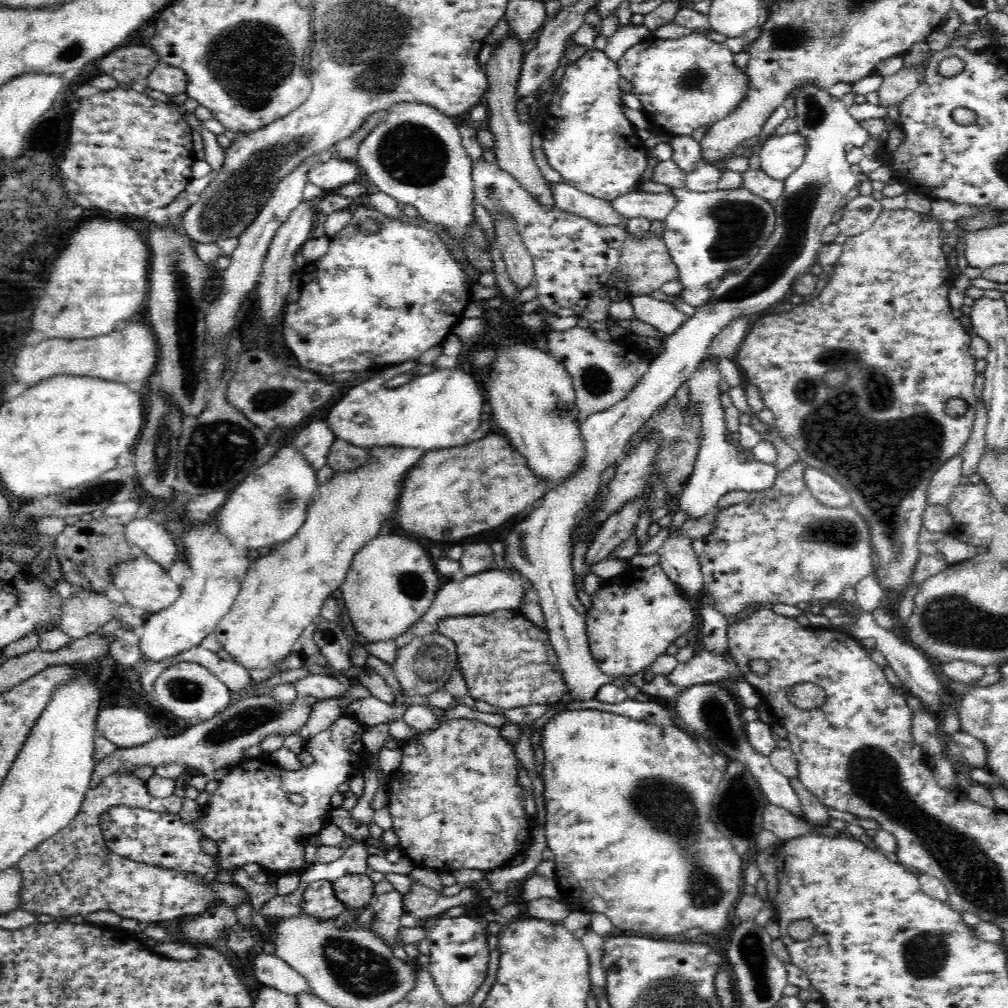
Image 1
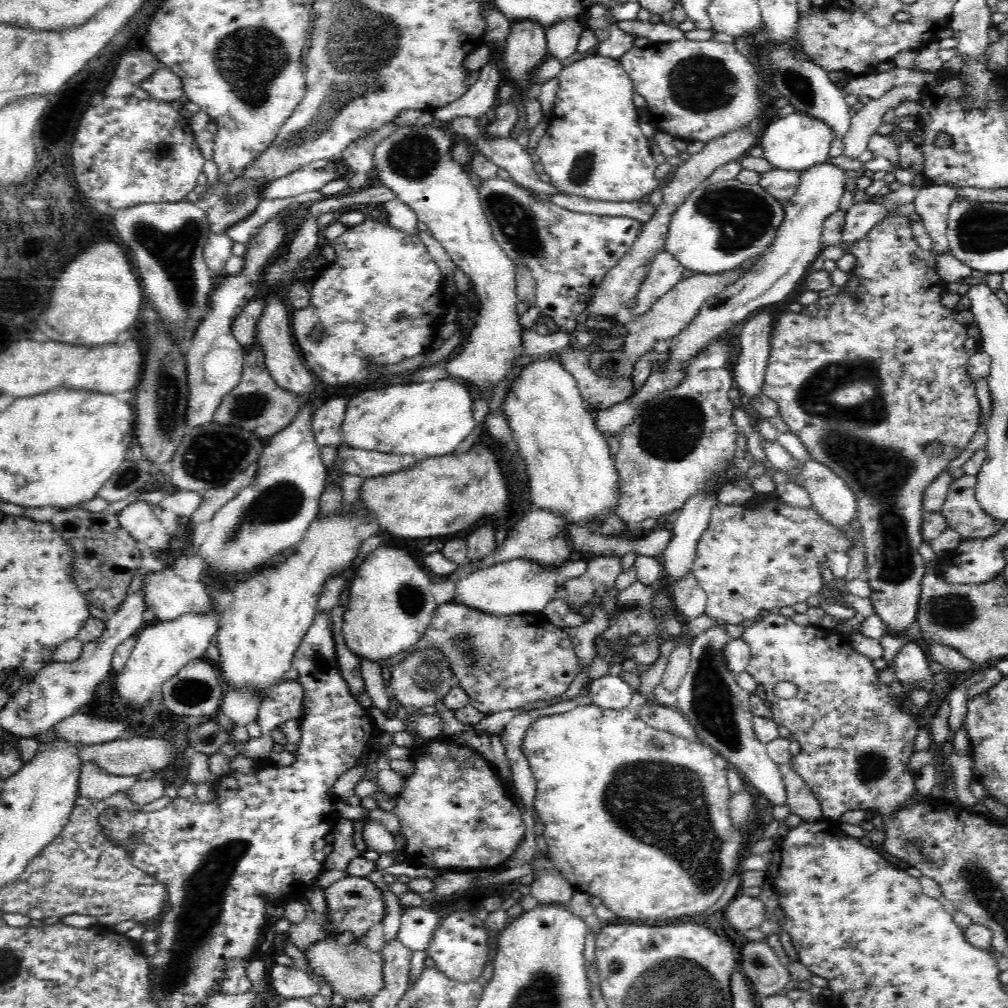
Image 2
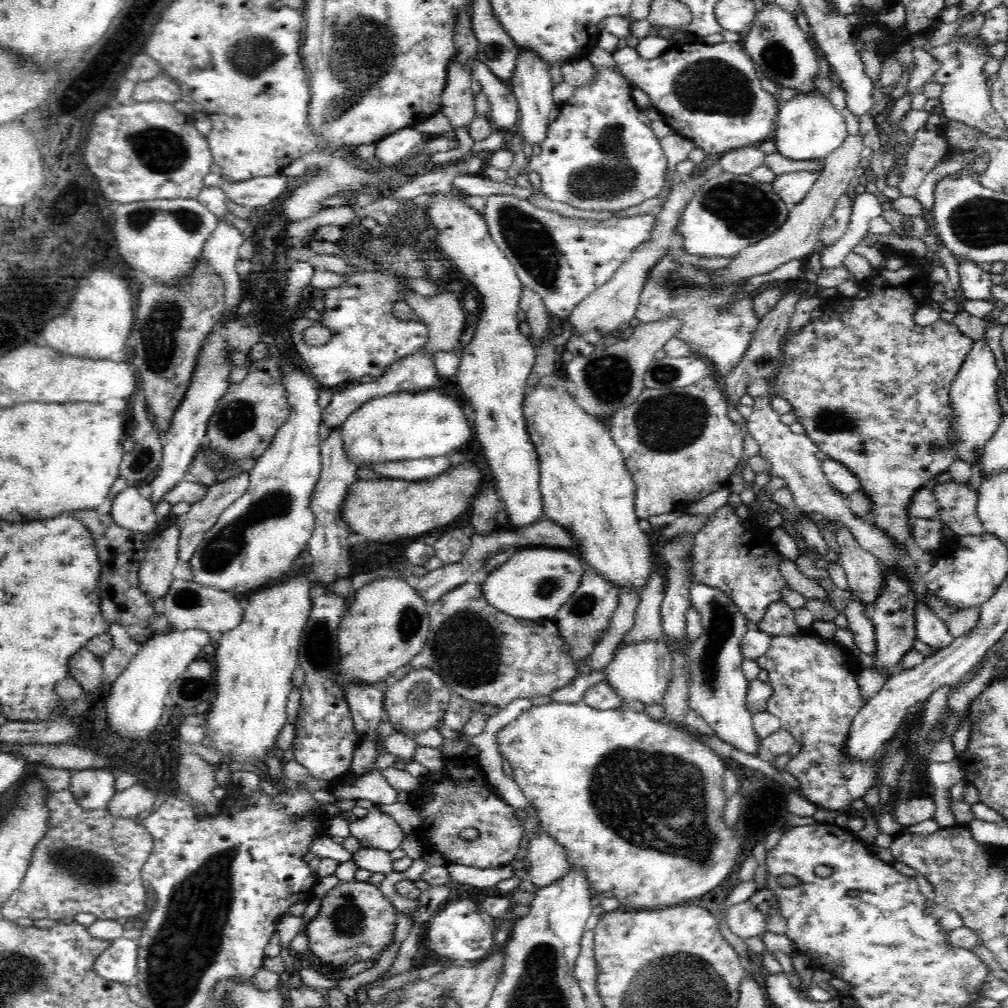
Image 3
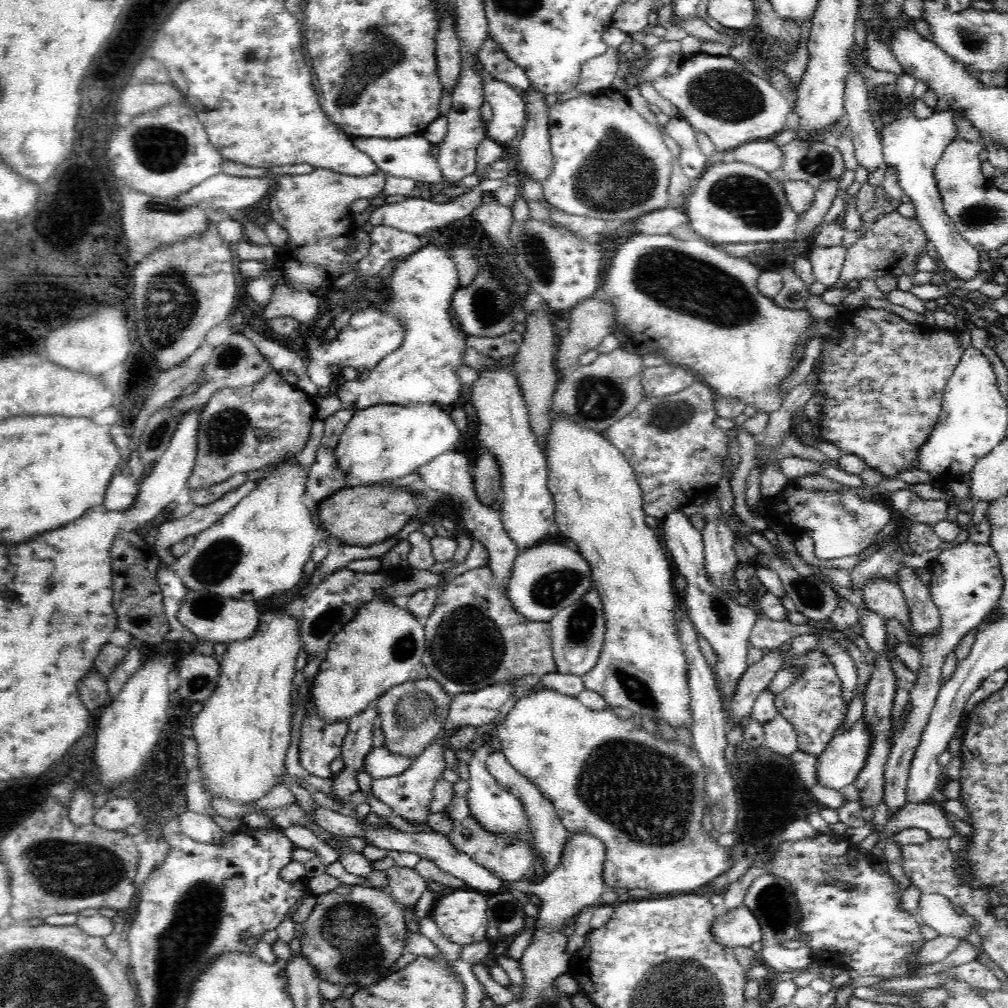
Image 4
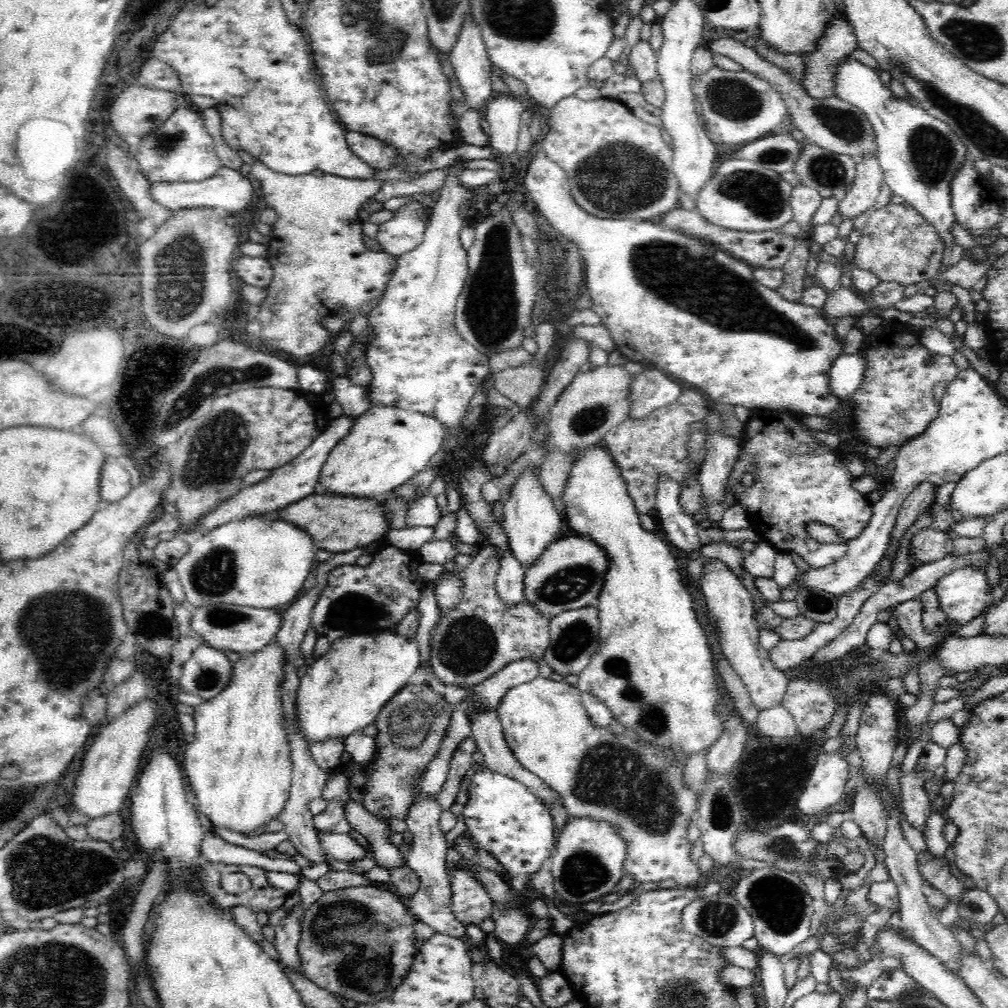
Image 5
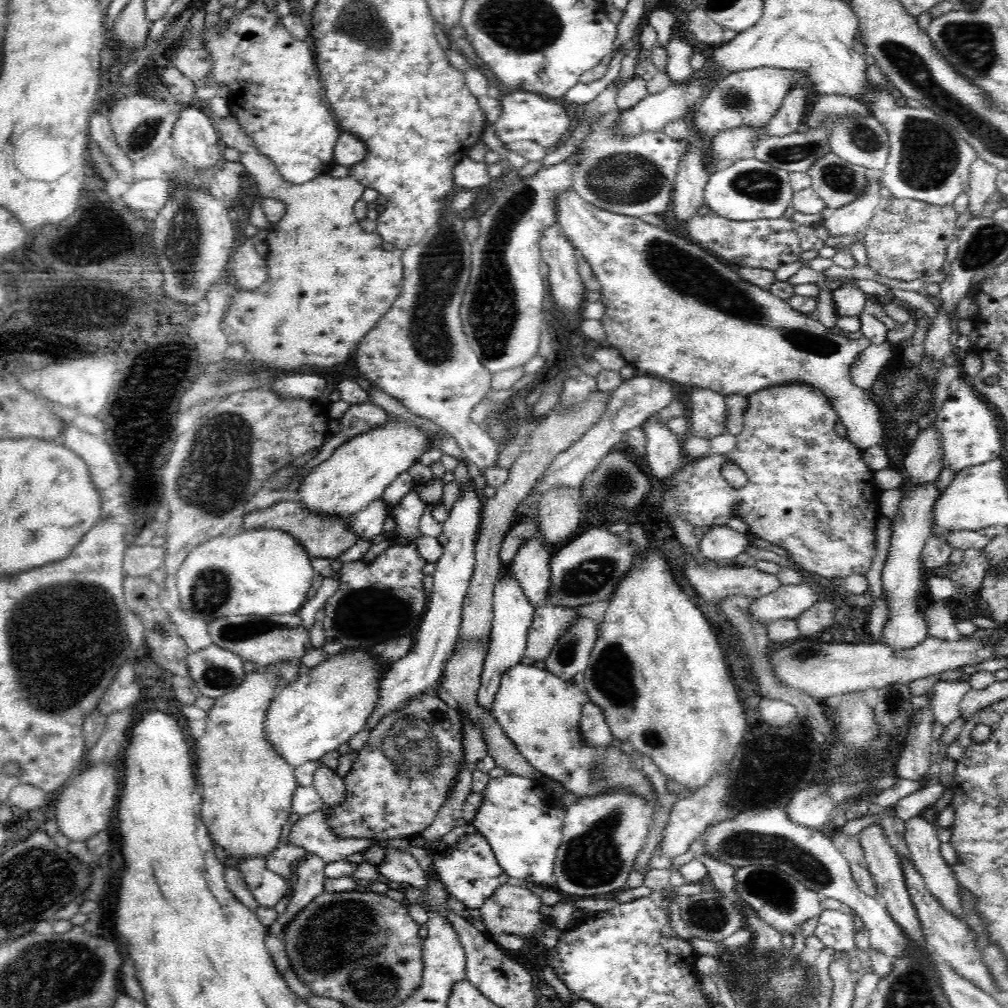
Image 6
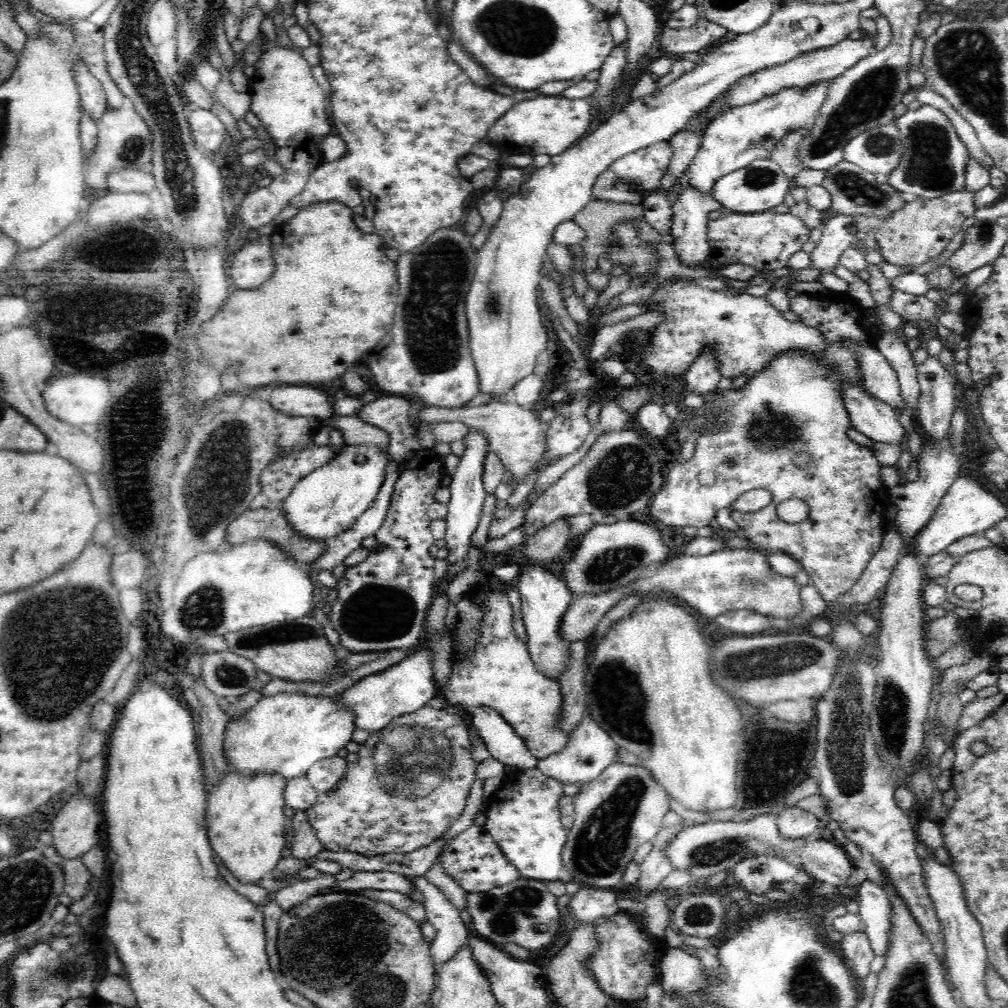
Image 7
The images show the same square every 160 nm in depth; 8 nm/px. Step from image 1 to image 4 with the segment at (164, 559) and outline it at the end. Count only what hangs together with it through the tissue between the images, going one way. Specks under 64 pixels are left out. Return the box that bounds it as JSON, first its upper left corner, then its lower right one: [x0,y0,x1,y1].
[103,470,138,511]

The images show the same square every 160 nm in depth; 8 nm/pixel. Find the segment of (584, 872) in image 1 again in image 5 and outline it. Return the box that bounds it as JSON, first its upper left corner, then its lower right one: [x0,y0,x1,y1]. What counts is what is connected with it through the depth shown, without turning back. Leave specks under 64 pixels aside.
[496,676,702,888]

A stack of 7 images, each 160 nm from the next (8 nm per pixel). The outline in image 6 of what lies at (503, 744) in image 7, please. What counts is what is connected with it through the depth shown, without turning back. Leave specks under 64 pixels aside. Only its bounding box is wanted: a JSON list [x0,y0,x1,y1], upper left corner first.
[477,569,535,710]

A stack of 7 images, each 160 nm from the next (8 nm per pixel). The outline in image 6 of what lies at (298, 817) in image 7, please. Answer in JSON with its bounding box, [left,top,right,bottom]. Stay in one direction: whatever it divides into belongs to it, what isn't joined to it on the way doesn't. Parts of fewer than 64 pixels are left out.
[285,805,378,866]

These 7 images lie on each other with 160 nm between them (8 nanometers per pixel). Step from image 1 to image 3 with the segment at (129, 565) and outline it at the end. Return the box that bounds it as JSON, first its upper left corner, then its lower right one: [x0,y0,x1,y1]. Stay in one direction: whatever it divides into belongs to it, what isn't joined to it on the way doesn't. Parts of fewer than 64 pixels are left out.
[160,580,244,636]

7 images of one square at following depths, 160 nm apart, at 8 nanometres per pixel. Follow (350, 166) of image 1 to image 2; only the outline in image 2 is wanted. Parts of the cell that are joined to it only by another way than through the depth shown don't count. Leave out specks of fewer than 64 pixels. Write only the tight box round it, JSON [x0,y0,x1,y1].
[261,167,340,200]

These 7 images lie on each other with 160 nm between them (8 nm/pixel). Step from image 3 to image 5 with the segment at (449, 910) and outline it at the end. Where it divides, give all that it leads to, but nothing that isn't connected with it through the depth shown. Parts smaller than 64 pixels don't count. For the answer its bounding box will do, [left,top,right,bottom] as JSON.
[448,865,494,925]

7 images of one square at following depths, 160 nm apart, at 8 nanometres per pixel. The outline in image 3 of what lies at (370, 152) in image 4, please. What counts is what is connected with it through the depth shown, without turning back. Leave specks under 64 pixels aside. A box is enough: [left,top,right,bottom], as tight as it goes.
[374,126,532,200]

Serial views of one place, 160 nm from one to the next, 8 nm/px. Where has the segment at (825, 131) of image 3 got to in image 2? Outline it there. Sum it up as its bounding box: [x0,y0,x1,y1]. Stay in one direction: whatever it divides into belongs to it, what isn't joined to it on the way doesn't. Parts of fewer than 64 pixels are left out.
[758,109,834,171]

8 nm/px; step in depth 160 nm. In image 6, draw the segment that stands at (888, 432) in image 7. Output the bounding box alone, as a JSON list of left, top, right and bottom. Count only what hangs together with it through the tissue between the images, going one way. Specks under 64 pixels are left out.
[555,188,888,451]

